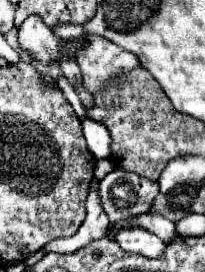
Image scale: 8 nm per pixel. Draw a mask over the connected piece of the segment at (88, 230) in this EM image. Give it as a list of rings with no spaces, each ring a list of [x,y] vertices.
[[[98,180],[92,182],[90,186],[90,194],[88,194],[88,200],[86,200],[86,220],[84,224],[80,226],[80,230],[66,238],[66,240],[52,240],[48,242],[48,246],[44,246],[44,252],[60,252],[60,254],[68,254],[68,252],[74,252],[82,246],[88,246],[92,244],[94,240],[106,236],[108,232],[108,216],[104,214],[102,206],[100,206],[100,196],[98,196]]]

